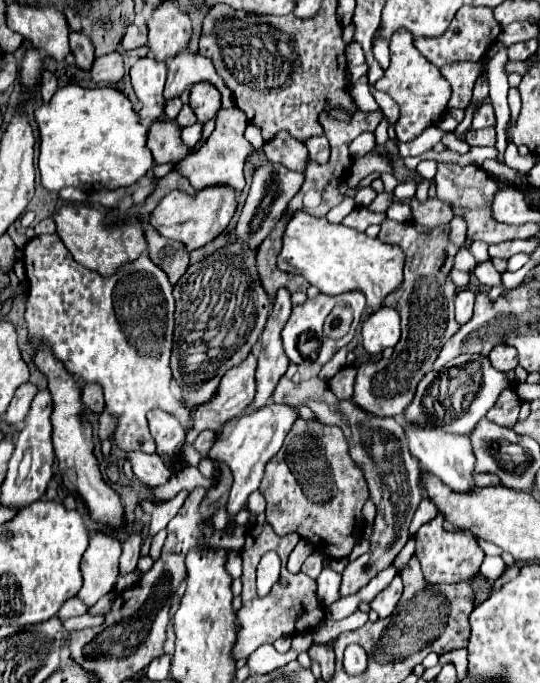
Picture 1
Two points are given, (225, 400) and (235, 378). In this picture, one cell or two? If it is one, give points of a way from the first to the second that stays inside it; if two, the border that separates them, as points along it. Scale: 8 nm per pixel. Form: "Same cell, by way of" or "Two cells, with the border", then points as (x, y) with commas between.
Same cell, by way of (227, 389)

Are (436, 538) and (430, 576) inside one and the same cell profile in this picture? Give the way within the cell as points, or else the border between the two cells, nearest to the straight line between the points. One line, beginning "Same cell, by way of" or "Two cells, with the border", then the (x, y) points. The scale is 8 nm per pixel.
Same cell, by way of (430, 557)

